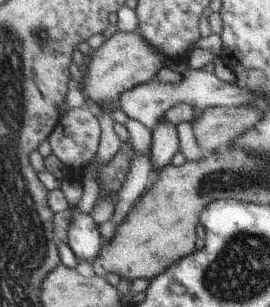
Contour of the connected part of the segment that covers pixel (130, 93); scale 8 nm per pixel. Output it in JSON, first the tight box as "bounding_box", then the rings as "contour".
{"bounding_box":[120,68,254,130],"contour":[[[211,68],[188,69],[180,83],[161,83],[156,78],[148,83],[135,86],[122,93],[120,108],[130,119],[136,119],[152,130],[163,118],[164,113],[178,103],[186,103],[192,108],[206,110],[214,107],[242,107],[252,104],[254,98],[248,88],[239,88],[236,84],[221,81]]]}

